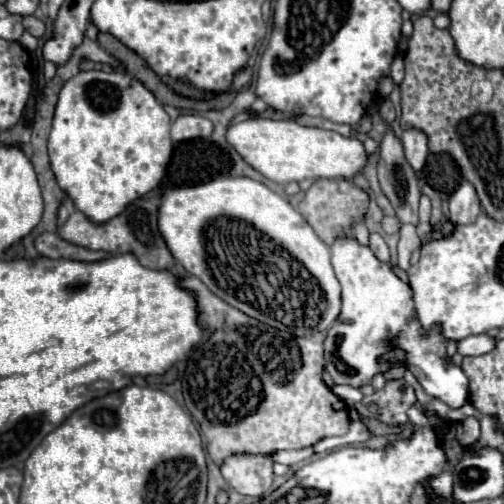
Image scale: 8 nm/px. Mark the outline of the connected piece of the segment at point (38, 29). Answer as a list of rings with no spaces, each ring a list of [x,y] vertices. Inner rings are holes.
[[[30,15],[30,17],[24,17],[24,29],[30,33],[30,35],[34,35],[36,39],[40,39],[44,33],[46,33],[46,25],[40,21],[40,19],[36,19],[34,15]]]

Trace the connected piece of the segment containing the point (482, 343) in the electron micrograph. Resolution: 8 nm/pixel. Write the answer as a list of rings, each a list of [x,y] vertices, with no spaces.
[[[486,333],[470,335],[458,341],[458,353],[462,355],[484,355],[484,353],[490,353],[494,347],[496,347],[496,339],[492,339]]]

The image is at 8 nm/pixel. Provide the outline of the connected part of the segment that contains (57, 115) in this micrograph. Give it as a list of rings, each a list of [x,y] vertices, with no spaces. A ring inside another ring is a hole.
[[[80,71],[60,89],[48,137],[48,155],[60,189],[74,201],[76,209],[94,223],[104,223],[116,217],[130,201],[160,185],[172,155],[170,117],[156,97],[130,73]]]

